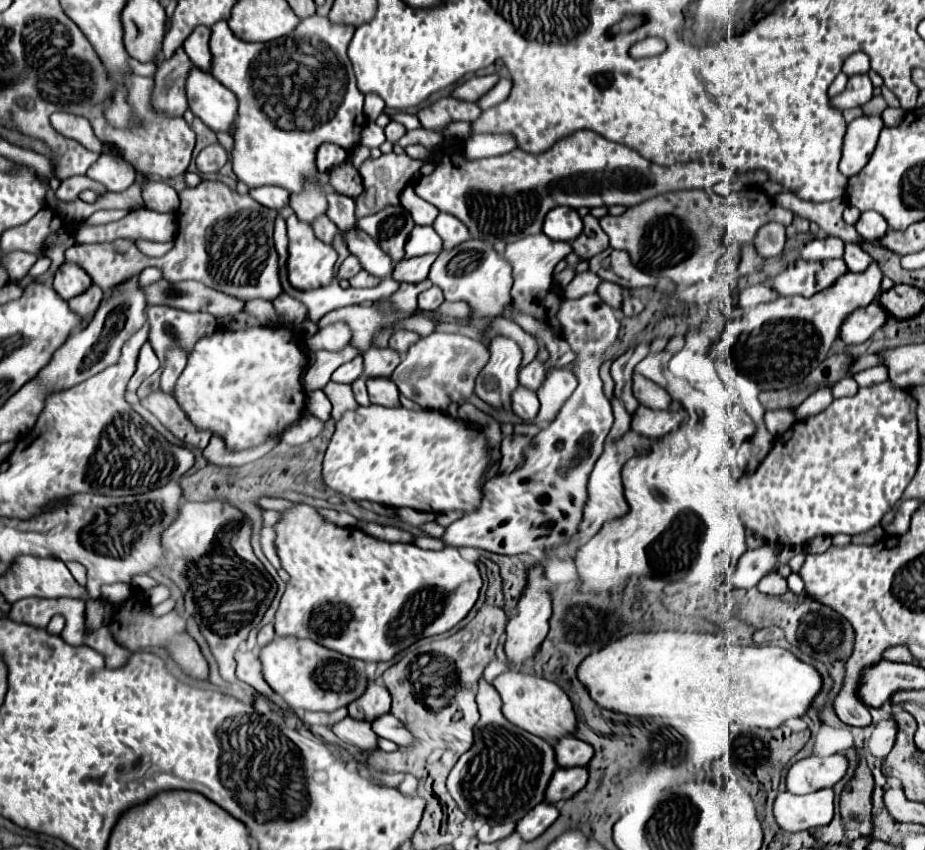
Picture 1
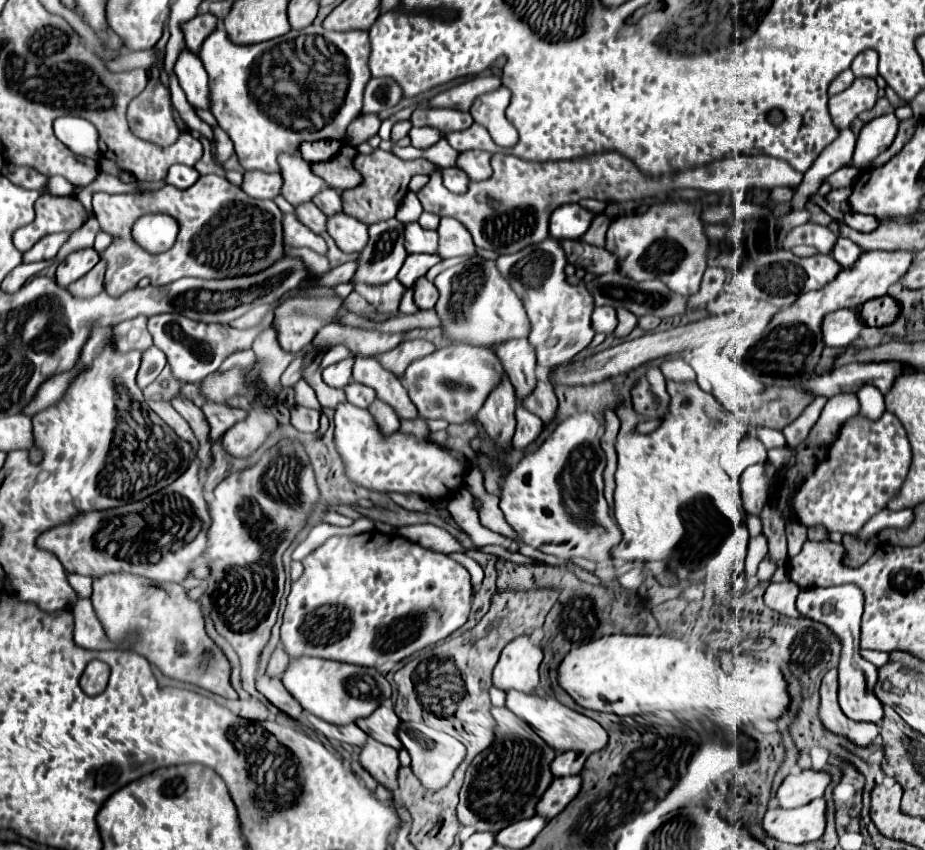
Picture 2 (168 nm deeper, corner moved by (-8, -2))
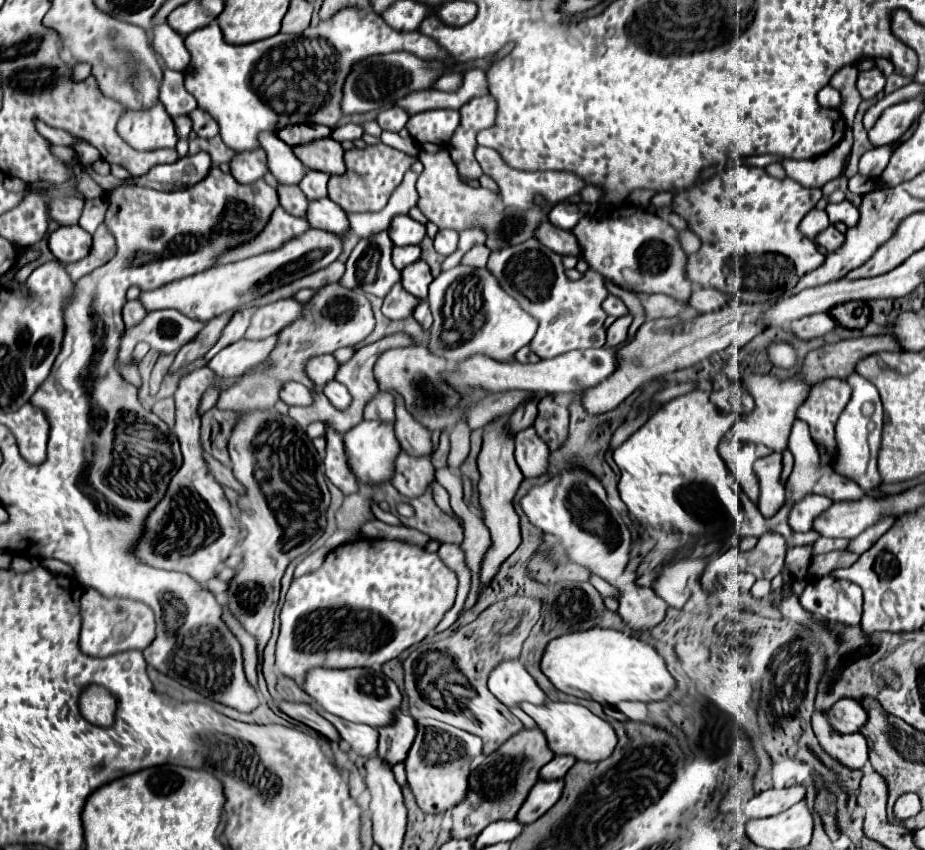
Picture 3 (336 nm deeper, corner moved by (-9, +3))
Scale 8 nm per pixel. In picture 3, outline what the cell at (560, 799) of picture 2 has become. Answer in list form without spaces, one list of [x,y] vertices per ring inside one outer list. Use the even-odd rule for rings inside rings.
[[[539,780],[539,784],[531,788],[527,800],[523,802],[523,808],[519,808],[519,816],[515,818],[521,820],[521,824],[535,822],[559,800],[561,792],[563,792],[563,780],[551,780],[551,782]]]

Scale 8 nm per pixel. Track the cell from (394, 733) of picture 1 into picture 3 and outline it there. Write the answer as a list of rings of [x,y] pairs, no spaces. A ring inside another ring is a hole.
[[[419,718],[417,738],[405,760],[407,784],[419,808],[427,814],[439,814],[461,804],[467,794],[467,778],[471,772],[471,762],[481,754],[481,750],[483,740],[479,736],[433,718]]]

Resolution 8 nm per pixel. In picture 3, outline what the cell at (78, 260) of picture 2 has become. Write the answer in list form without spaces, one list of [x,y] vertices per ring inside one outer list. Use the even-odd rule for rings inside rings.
[[[59,226],[55,232],[49,234],[47,240],[49,250],[61,264],[77,262],[85,258],[91,250],[91,234],[85,232],[81,226]]]

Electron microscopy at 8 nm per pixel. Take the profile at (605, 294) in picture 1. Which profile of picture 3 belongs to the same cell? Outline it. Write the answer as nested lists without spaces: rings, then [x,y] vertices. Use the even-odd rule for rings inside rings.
[[[621,316],[617,318],[609,328],[607,328],[607,344],[605,348],[617,348],[619,344],[623,344],[627,340],[627,328],[633,322],[633,316]]]

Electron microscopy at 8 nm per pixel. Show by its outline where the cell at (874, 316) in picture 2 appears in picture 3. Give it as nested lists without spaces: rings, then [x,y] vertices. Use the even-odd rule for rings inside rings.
[[[865,302],[839,304],[837,308],[831,310],[831,316],[835,316],[835,320],[839,320],[839,326],[843,326],[843,328],[861,330],[869,322],[869,306]]]

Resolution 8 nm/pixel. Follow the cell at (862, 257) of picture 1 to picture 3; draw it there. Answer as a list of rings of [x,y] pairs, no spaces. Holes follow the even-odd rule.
[[[829,226],[827,230],[823,230],[817,238],[815,238],[815,242],[819,244],[819,246],[823,246],[827,252],[833,252],[833,250],[837,250],[841,244],[843,244],[843,234],[837,230],[837,228],[833,228],[833,226]]]

